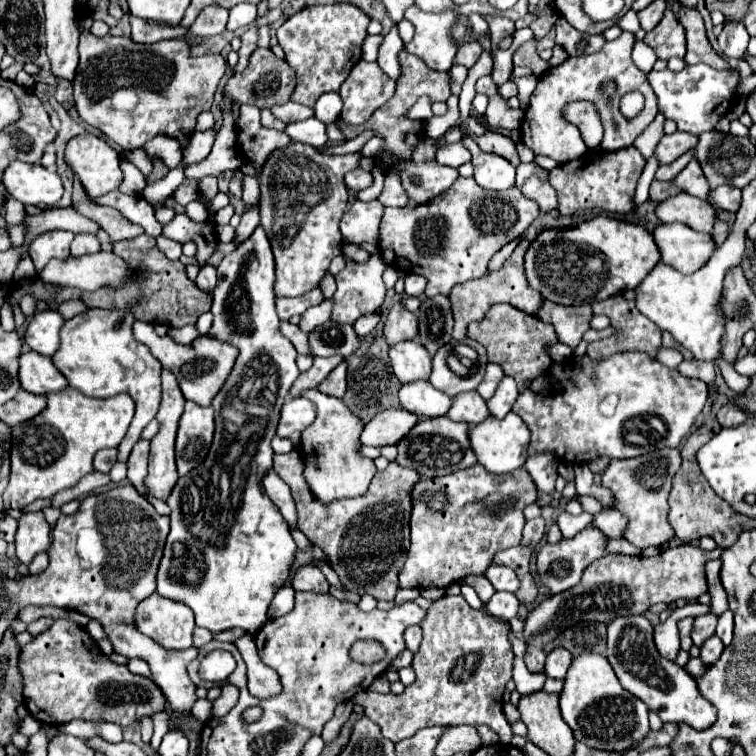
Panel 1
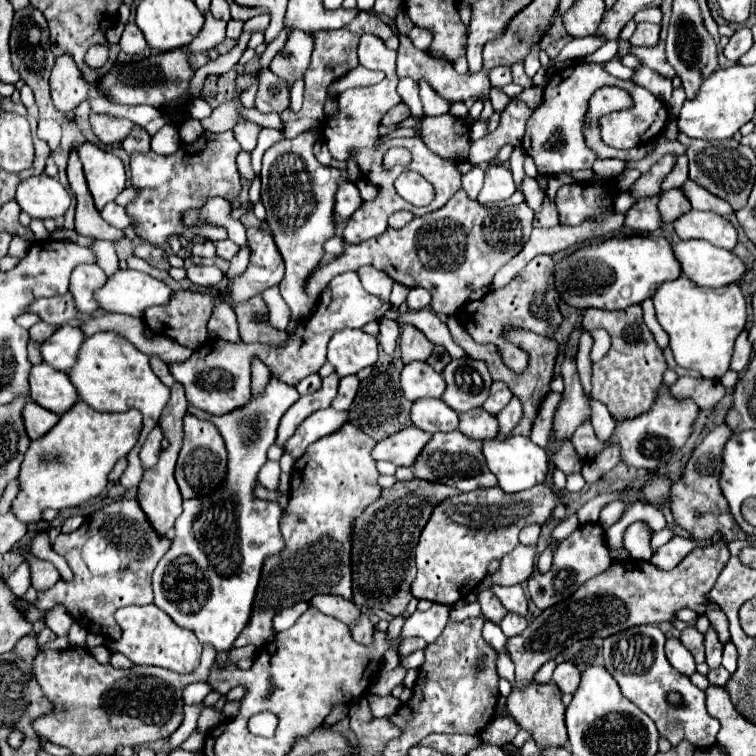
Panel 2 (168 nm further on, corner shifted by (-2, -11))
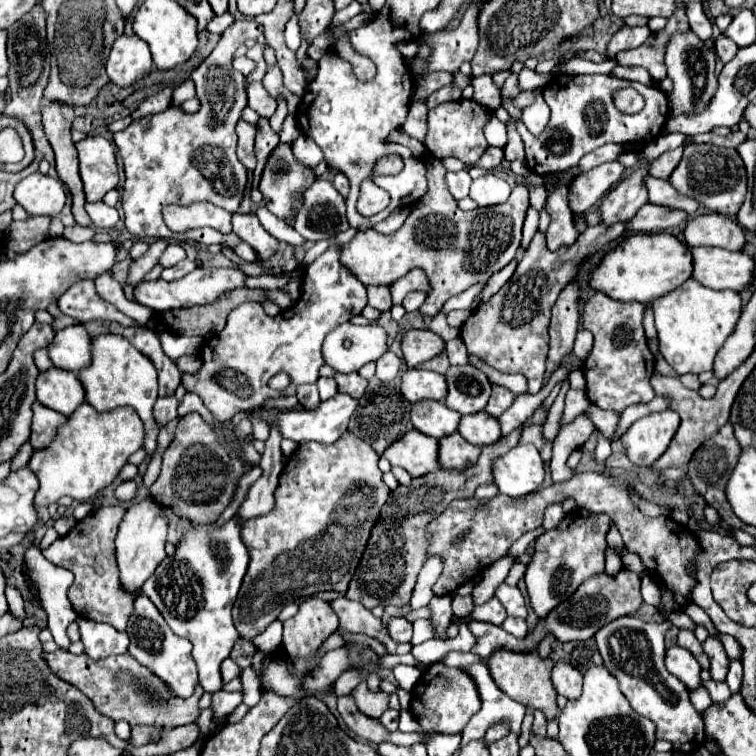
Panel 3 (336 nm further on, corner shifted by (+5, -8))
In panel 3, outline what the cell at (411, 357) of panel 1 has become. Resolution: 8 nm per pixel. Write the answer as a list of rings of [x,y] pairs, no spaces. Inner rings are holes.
[[[407,369],[403,373],[401,391],[409,403],[417,403],[423,399],[443,401],[443,397],[447,395],[447,381],[441,373],[435,373],[435,371]]]

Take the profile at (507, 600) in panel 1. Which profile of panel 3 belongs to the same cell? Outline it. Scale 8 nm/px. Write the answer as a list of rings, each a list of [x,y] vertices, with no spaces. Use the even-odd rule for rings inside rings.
[[[507,617],[503,623],[503,629],[515,637],[525,637],[529,633],[525,619],[519,619],[519,617]]]

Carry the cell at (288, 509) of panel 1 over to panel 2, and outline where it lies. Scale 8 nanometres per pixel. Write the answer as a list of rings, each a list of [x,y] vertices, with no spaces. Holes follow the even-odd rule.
[[[268,460],[262,466],[262,470],[258,472],[258,484],[264,486],[266,490],[278,490],[278,486],[280,486],[280,474],[282,474],[280,464]]]

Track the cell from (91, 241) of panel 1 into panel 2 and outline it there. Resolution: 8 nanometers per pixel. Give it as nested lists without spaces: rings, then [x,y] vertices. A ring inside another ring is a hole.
[[[80,264],[78,268],[74,268],[70,278],[70,292],[74,294],[80,312],[92,314],[94,310],[98,310],[92,292],[100,288],[104,282],[106,282],[106,274],[98,264]]]

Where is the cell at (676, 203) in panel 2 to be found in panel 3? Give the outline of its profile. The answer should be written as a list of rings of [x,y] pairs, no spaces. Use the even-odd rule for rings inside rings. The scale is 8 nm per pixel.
[[[647,203],[639,209],[639,213],[635,213],[635,217],[631,221],[627,221],[627,231],[629,233],[659,233],[659,231],[675,227],[687,219],[689,219],[689,215],[685,211]]]

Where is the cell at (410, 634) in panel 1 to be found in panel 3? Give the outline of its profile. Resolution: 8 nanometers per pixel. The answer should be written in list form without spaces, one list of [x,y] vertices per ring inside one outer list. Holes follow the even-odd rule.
[[[391,617],[389,623],[387,623],[387,629],[389,629],[389,625],[391,625],[391,637],[393,637],[395,641],[405,641],[405,643],[411,641],[413,627],[411,627],[411,623],[409,623],[405,617]]]

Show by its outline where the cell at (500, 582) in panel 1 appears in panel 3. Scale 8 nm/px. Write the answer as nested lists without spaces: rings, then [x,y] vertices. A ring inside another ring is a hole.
[[[501,583],[495,591],[495,597],[503,603],[503,607],[507,609],[507,615],[523,617],[523,619],[527,617],[527,605],[525,605],[525,599],[517,587],[509,587],[507,583]]]

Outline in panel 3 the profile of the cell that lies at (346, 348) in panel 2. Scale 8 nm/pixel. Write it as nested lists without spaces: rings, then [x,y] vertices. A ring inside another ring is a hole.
[[[343,323],[325,337],[323,357],[335,371],[351,373],[369,361],[377,361],[387,349],[387,333],[383,327]]]

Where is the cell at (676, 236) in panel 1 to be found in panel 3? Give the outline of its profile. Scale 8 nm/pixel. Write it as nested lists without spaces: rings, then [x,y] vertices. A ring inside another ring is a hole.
[[[693,247],[693,277],[709,289],[745,291],[753,283],[753,259],[743,251]]]

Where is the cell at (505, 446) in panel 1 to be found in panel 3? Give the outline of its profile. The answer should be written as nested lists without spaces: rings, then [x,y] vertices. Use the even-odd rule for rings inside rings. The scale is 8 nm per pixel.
[[[517,445],[507,455],[495,459],[495,485],[499,493],[523,497],[541,487],[545,467],[539,451],[533,445]]]

